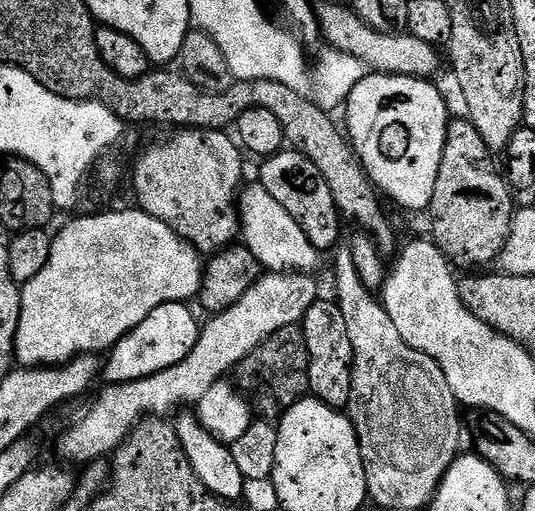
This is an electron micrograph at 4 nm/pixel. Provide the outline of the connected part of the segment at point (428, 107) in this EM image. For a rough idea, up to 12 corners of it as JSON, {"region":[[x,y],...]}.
{"region":[[367,73],[344,104],[367,179],[406,211],[436,189],[451,112],[430,79]]}

